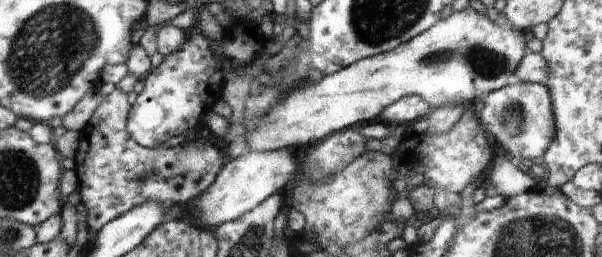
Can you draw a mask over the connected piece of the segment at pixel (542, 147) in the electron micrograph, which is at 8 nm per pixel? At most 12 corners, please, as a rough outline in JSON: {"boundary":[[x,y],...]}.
{"boundary":[[513,80],[477,117],[513,157],[541,161],[555,126],[546,85]]}

